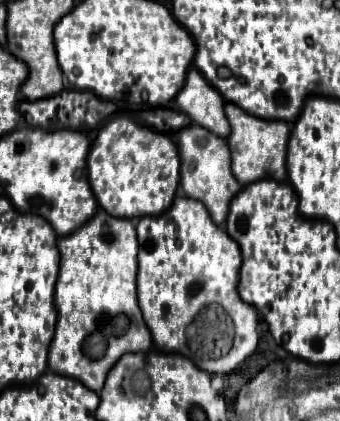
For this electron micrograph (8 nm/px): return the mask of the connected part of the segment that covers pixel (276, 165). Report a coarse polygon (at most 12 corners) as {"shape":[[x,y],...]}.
{"shape":[[225,104],[239,184],[283,182],[291,124]]}

